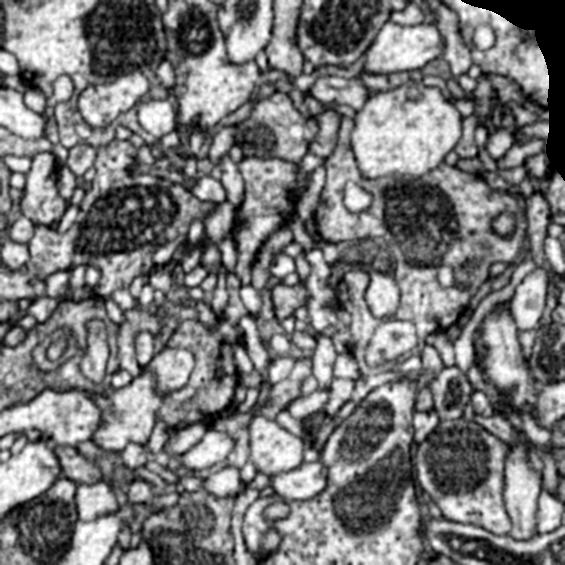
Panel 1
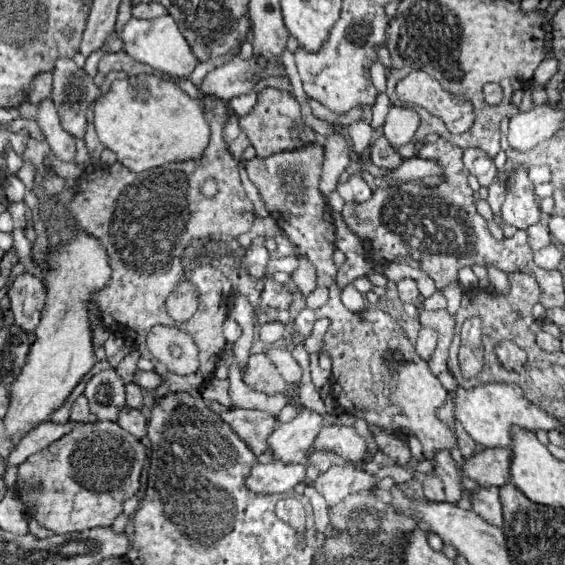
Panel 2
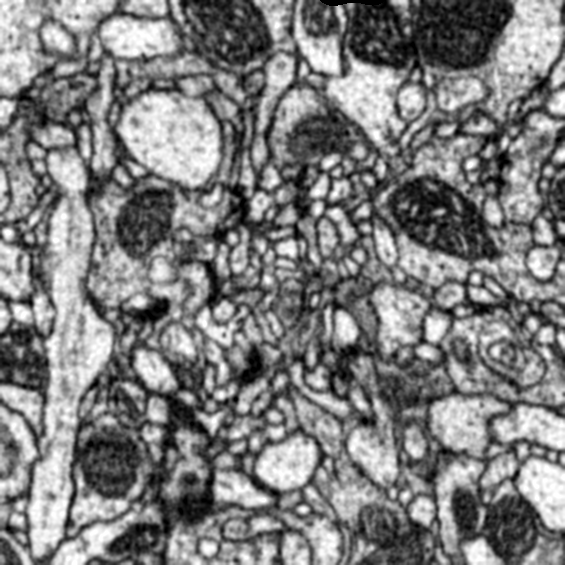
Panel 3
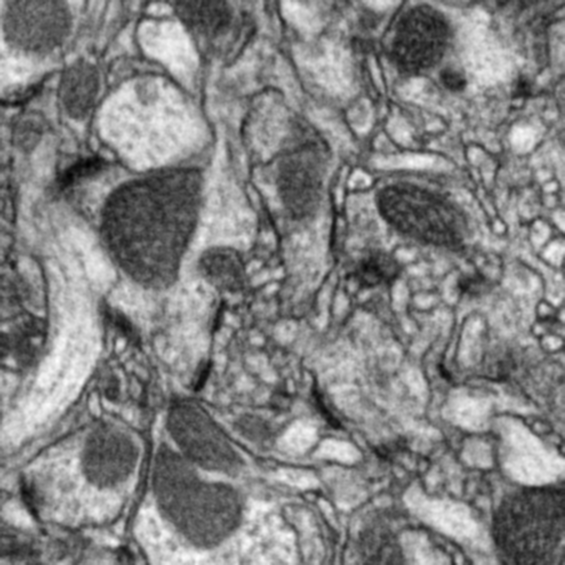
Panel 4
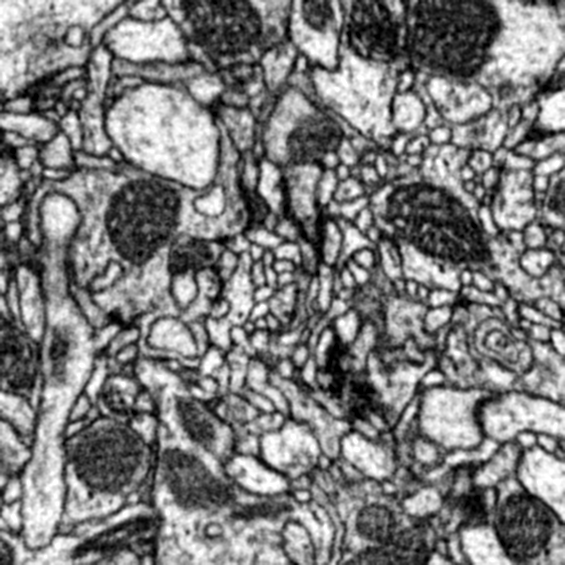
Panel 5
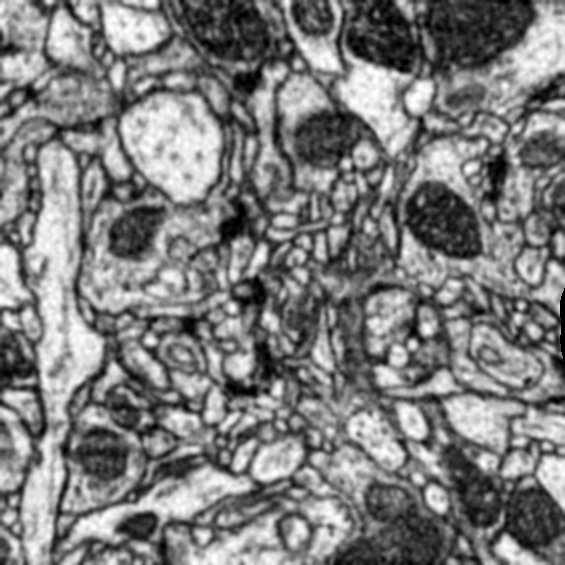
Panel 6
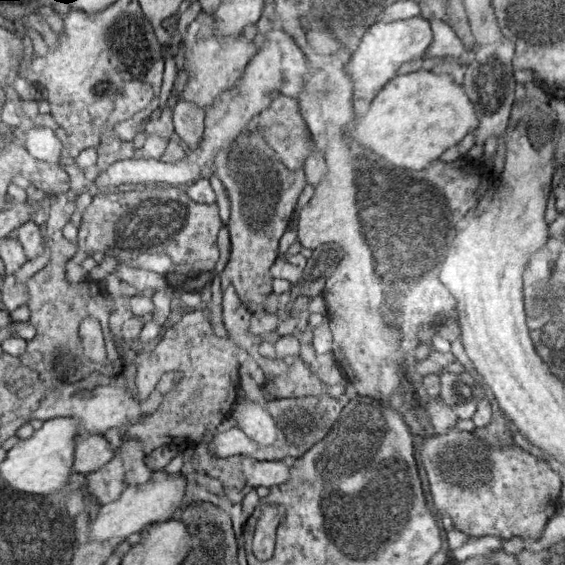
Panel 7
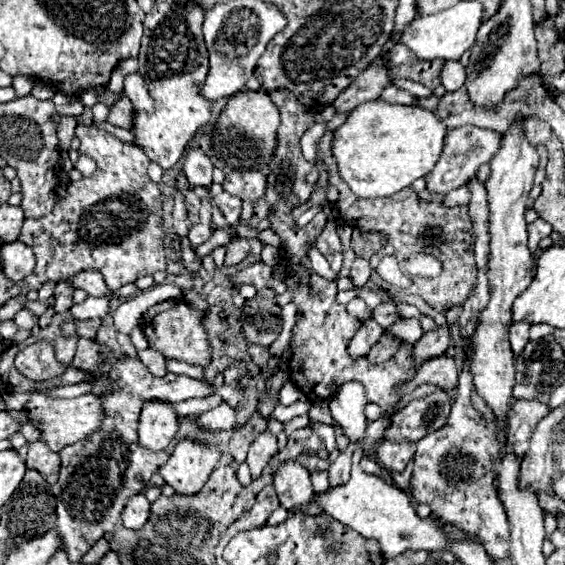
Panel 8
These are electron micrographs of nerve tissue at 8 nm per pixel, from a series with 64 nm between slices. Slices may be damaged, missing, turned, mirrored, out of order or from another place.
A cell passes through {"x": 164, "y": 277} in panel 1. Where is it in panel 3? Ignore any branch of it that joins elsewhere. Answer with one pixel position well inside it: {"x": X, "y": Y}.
{"x": 386, "y": 243}

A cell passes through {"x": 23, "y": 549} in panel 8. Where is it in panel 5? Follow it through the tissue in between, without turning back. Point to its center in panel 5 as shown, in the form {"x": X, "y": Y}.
{"x": 489, "y": 560}

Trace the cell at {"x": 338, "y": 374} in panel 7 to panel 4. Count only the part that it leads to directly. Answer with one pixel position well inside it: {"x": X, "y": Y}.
{"x": 236, "y": 381}

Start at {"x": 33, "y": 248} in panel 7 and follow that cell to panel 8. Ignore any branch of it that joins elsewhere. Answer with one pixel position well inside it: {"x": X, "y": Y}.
{"x": 6, "y": 221}

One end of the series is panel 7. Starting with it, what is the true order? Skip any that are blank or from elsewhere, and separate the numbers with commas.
7, 4, 2, 1, 5, 3, 6, 8

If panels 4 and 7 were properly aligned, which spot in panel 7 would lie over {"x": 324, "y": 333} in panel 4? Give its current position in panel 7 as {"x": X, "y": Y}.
{"x": 227, "y": 330}

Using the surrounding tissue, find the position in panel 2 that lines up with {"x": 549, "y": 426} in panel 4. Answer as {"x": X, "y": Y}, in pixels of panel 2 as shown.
{"x": 555, "y": 436}

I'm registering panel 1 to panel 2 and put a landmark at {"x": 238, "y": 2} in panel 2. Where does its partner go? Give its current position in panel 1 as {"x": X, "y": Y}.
{"x": 314, "y": 8}

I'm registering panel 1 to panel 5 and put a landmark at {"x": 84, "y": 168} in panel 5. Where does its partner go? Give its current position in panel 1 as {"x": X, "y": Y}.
{"x": 477, "y": 177}

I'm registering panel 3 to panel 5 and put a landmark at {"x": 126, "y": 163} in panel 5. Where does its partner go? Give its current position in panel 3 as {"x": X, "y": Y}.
{"x": 133, "y": 168}

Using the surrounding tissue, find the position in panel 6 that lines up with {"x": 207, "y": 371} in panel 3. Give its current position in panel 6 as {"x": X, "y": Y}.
{"x": 211, "y": 379}

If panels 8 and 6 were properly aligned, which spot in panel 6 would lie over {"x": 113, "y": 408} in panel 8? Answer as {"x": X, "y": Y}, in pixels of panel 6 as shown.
{"x": 446, "y": 407}

